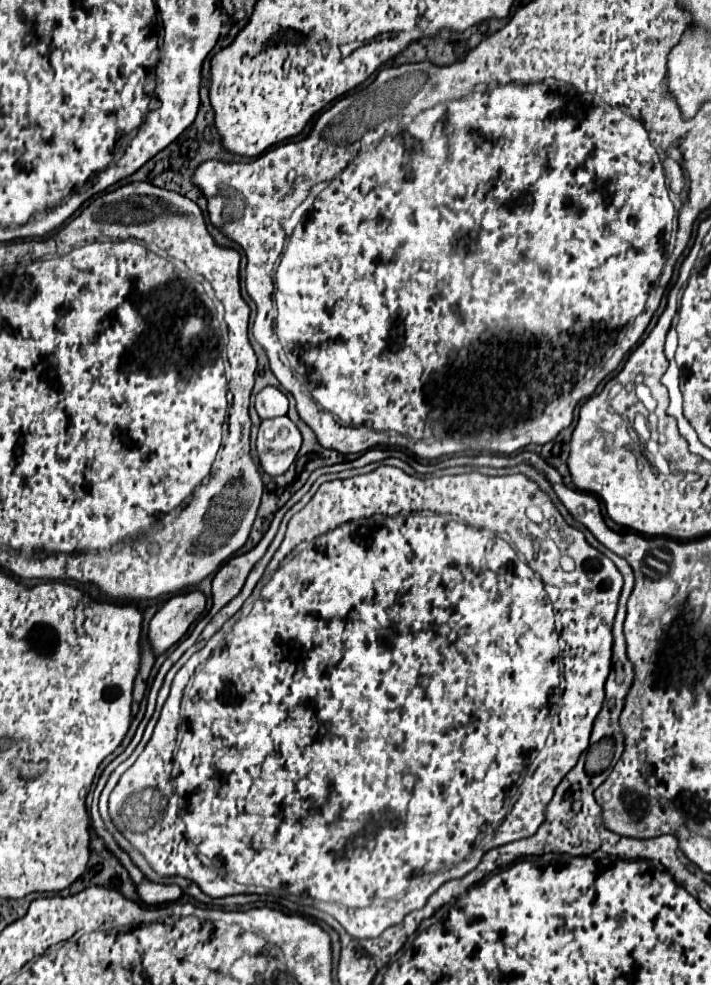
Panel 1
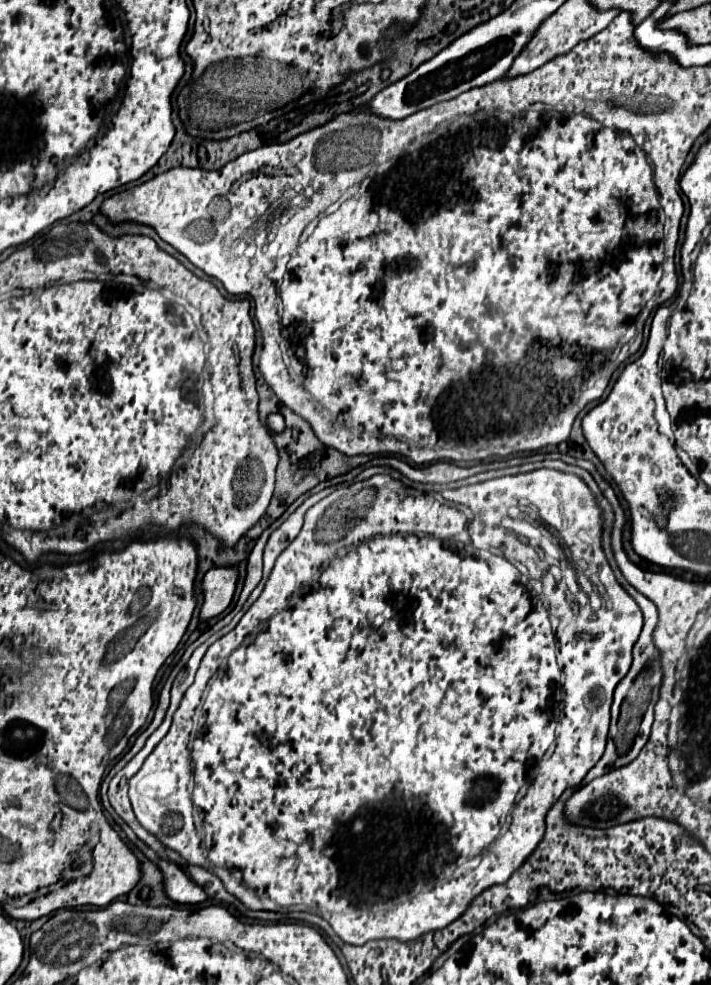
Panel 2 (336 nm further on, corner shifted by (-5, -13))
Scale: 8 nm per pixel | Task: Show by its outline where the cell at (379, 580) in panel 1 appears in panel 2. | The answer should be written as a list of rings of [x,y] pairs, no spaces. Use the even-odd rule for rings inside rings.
[[[536,469],[536,471],[530,471],[530,473],[512,475],[512,477],[500,477],[500,479],[492,479],[492,481],[470,483],[470,485],[462,485],[462,487],[456,487],[454,489],[454,491],[458,491],[458,501],[456,501],[456,497],[444,499],[442,493],[420,493],[420,491],[416,491],[416,489],[410,489],[410,487],[402,485],[400,481],[396,481],[396,479],[388,477],[388,475],[374,475],[374,477],[366,479],[366,481],[358,481],[358,483],[354,483],[352,487],[348,487],[346,491],[336,491],[328,501],[322,499],[322,501],[318,501],[314,507],[308,509],[308,513],[306,513],[306,517],[304,517],[304,527],[302,527],[300,535],[294,539],[292,545],[288,545],[288,549],[286,549],[286,551],[280,555],[280,559],[276,561],[274,571],[272,571],[270,579],[266,581],[266,587],[264,587],[262,595],[258,597],[258,601],[243,615],[232,632],[224,635],[208,648],[196,673],[194,683],[188,687],[184,693],[184,695],[196,695],[196,697],[200,697],[200,699],[203,700],[204,688],[206,688],[210,677],[216,673],[214,679],[212,679],[212,687],[210,687],[210,691],[208,691],[204,703],[198,699],[200,705],[198,705],[196,709],[188,711],[186,707],[182,709],[181,700],[179,705],[180,709],[177,709],[174,713],[170,731],[168,731],[166,737],[156,745],[156,749],[148,755],[148,759],[146,759],[144,765],[142,765],[142,769],[130,779],[130,801],[132,801],[132,807],[134,807],[136,819],[140,821],[140,825],[142,825],[148,833],[152,833],[160,843],[164,843],[168,849],[176,851],[180,857],[184,857],[184,861],[186,861],[188,865],[198,865],[198,867],[204,867],[204,869],[210,871],[210,873],[216,873],[218,879],[224,883],[226,891],[228,891],[230,895],[234,895],[236,899],[240,897],[238,901],[240,901],[244,907],[248,907],[248,909],[262,909],[262,903],[264,903],[264,911],[270,911],[270,907],[274,905],[272,901],[276,899],[278,911],[280,911],[280,913],[288,913],[288,911],[302,911],[302,905],[304,905],[304,909],[310,909],[308,913],[314,913],[314,915],[320,915],[322,919],[326,919],[326,921],[332,925],[334,933],[336,933],[342,941],[352,943],[352,945],[364,945],[366,941],[372,941],[372,939],[400,939],[400,941],[410,941],[410,939],[422,937],[422,935],[428,933],[428,931],[436,931],[436,929],[442,929],[442,927],[450,925],[456,917],[460,917],[460,915],[464,913],[464,909],[468,907],[468,903],[470,903],[476,895],[480,895],[480,891],[484,891],[486,887],[492,887],[492,885],[496,885],[496,883],[504,883],[504,881],[534,853],[534,849],[540,845],[540,841],[542,841],[542,837],[544,837],[544,833],[546,833],[546,815],[548,815],[550,807],[560,799],[560,795],[562,795],[568,787],[580,785],[580,781],[584,779],[584,775],[586,775],[586,773],[596,765],[596,761],[602,757],[604,747],[606,747],[606,737],[604,737],[604,727],[598,727],[598,735],[596,735],[596,725],[606,725],[606,735],[608,735],[612,693],[614,693],[616,685],[620,683],[620,679],[622,679],[622,677],[628,673],[628,669],[630,669],[630,663],[632,663],[632,645],[636,643],[636,639],[638,639],[638,635],[640,635],[640,631],[642,631],[642,611],[640,611],[640,607],[636,605],[636,601],[616,583],[616,577],[614,577],[614,573],[612,573],[612,569],[610,569],[610,565],[608,565],[608,561],[606,561],[606,557],[604,557],[604,551],[602,551],[602,547],[600,547],[600,533],[602,533],[602,515],[600,515],[600,509],[598,509],[598,505],[596,505],[596,501],[594,501],[594,497],[592,497],[588,485],[586,485],[580,477],[576,477],[576,475],[560,473],[560,471],[554,471],[554,469]],[[346,491],[348,491],[348,493],[346,493]],[[328,511],[330,511],[330,513],[328,513]],[[328,515],[330,515],[330,517],[328,517]],[[320,519],[326,519],[326,521],[332,521],[332,519],[334,519],[334,521],[338,521],[338,519],[350,519],[350,521],[348,521],[350,527],[346,529],[346,535],[344,535],[340,541],[324,543],[324,541],[320,541],[322,535],[320,535],[320,531],[318,531]],[[340,547],[346,547],[346,549],[348,549],[346,555],[342,555],[342,557],[338,557],[338,549],[340,549]],[[563,555],[565,562],[562,562],[560,565]],[[546,557],[551,558],[551,563]],[[560,570],[562,570],[562,575]],[[563,573],[574,573],[575,578],[573,578],[573,576],[571,576],[571,578],[567,576],[564,580],[562,579]],[[581,574],[590,580],[593,587],[592,593],[590,595],[586,594],[588,596],[588,602],[582,606],[575,601],[575,595],[571,592],[572,590],[570,590],[574,589],[574,584],[577,584],[580,590],[583,591],[577,579],[577,576]],[[474,595],[476,595],[476,597],[474,597]],[[288,599],[292,599],[292,601],[290,601],[290,607],[288,607]],[[278,601],[280,601],[280,603],[278,603]],[[278,607],[288,607],[288,609],[282,609],[282,611],[280,611]],[[276,611],[278,611],[278,613],[276,613]],[[268,615],[274,615],[274,617],[268,619]],[[260,619],[264,619],[264,621],[260,621]],[[245,636],[246,639],[244,639]],[[530,637],[532,637],[532,639],[530,639]],[[556,658],[558,663],[556,663]],[[224,663],[226,663],[226,667],[224,667]],[[558,665],[560,667],[558,667]],[[222,667],[224,667],[224,669],[222,669]],[[560,668],[562,671],[560,671]],[[216,669],[220,669],[220,671],[216,671]],[[556,693],[564,693],[564,697],[562,697],[561,701],[556,701]],[[201,704],[202,709],[199,711]],[[258,705],[262,705],[262,707],[258,707]],[[256,709],[258,709],[258,711],[256,711]],[[182,713],[184,713],[184,715],[182,715]],[[184,717],[190,717],[190,719],[184,719]],[[554,729],[556,729],[555,741]],[[600,729],[602,729],[602,735],[600,735]],[[586,731],[588,731],[588,735],[592,735],[592,741],[586,739]],[[552,741],[554,741],[554,743],[552,743]],[[550,745],[552,745],[552,751],[548,751]],[[546,751],[548,751],[548,753],[546,753]],[[544,753],[546,754],[544,755]],[[542,757],[544,757],[544,763],[540,763],[540,767],[536,767],[536,763],[538,763]],[[290,761],[292,761],[292,765],[290,765]],[[278,763],[284,763],[284,765],[280,767]],[[290,767],[292,767],[292,769],[290,769]],[[534,767],[536,767],[536,775],[532,775]],[[280,775],[282,775],[282,777],[280,777]],[[282,797],[284,797],[284,799],[282,799]],[[514,805],[516,805],[516,807],[514,807]],[[512,807],[514,807],[514,809],[512,809]],[[510,813],[512,813],[512,819],[508,819],[508,825],[506,825],[504,831],[502,831],[502,825],[504,825],[504,821],[506,821],[506,817],[508,817]],[[500,831],[502,831],[502,833],[500,833]],[[496,837],[498,837],[498,839],[496,839]],[[494,839],[496,839],[496,843],[492,843]],[[490,843],[492,843],[492,847],[488,847]],[[486,847],[488,847],[488,851],[484,851]],[[482,851],[484,851],[484,855],[482,855]],[[478,859],[480,859],[480,867],[478,867],[478,865],[464,865],[464,863],[474,863],[474,861],[478,861]],[[488,875],[490,875],[490,877],[488,877]],[[492,879],[494,879],[494,881],[492,881]],[[496,879],[498,879],[498,881],[496,881]],[[302,901],[304,901],[304,903],[302,903]],[[380,911],[384,911],[384,915],[380,915]]]

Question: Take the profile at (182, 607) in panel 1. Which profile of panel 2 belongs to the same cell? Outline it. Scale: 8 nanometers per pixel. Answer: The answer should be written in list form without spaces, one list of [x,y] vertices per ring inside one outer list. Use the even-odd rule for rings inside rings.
[[[214,567],[210,569],[202,579],[202,609],[200,619],[208,621],[212,617],[218,617],[232,601],[234,589],[236,589],[238,573],[234,569]]]

